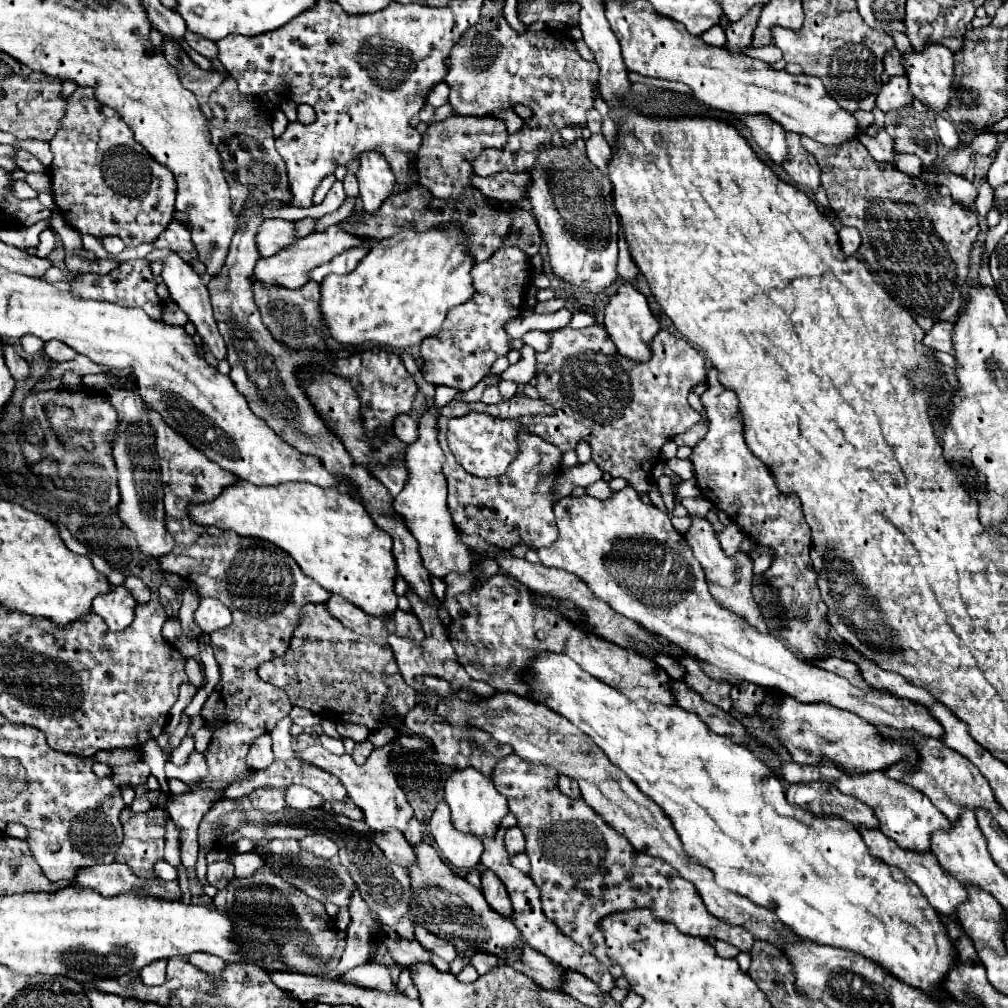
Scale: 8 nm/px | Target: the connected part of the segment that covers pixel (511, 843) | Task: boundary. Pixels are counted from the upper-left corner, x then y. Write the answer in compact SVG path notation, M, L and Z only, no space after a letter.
M512 826L512 828L508 828L508 830L506 830L504 842L506 842L506 850L508 850L508 854L510 854L510 856L524 852L526 838L524 838L524 834L520 832L520 828L518 828L518 826Z

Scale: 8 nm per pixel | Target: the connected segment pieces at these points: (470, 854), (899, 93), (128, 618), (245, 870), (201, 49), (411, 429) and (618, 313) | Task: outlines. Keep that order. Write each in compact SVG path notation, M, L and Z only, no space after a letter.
M446 800L438 802L432 818L428 820L428 828L440 850L440 856L446 858L452 866L470 870L480 864L480 854L482 854L480 838L474 834L458 832L452 826Z
M892 76L880 90L878 98L876 98L876 106L882 112L892 112L898 110L906 104L910 104L914 98L910 94L908 88L908 78L906 76Z
M122 586L112 588L112 592L100 594L92 600L92 612L102 616L108 628L114 632L124 630L132 622L134 606L136 606L136 600Z
M246 852L246 854L236 854L230 858L230 862L236 868L236 878L248 878L252 876L256 870L260 870L264 866L264 858L256 852Z
M188 32L188 46L194 48L198 54L202 54L204 58L208 60L214 60L218 58L218 50L216 50L216 44L210 42L210 40L204 40L202 36L192 36L192 32Z
M400 414L400 418L394 420L394 430L404 444L412 444L412 440L416 438L416 422L412 416Z
M622 284L618 288L618 294L610 298L610 302L604 310L604 326L606 326L606 332L610 334L614 346L618 348L618 354L622 358L636 360L636 362L650 360L650 356L652 356L650 342L658 334L660 324L658 324L658 318L650 312L644 294L640 294L636 288L632 288L630 284Z

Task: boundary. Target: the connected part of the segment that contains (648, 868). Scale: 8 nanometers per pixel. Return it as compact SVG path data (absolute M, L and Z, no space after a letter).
M508 754L496 764L492 772L492 780L498 792L508 796L510 812L518 816L518 826L524 828L528 832L528 840L532 840L532 844L526 844L526 854L532 864L530 878L536 882L536 886L542 892L544 914L548 916L548 920L552 920L560 928L564 936L580 944L584 950L606 952L604 936L600 928L596 926L602 916L608 916L608 912L626 912L632 908L648 906L656 912L656 916L660 916L660 920L670 920L684 934L726 940L728 944L734 944L742 952L750 952L754 936L746 928L732 926L712 916L704 908L704 902L700 900L700 894L696 892L696 888L692 888L688 880L676 874L676 870L668 862L646 856L642 870L632 870L638 858L632 844L628 844L624 836L618 836L618 832L612 832L612 828L608 828L608 824L604 824L604 820L600 820L600 816L596 816L596 812L592 812L592 808L584 804L584 800L572 800L566 794L562 794L558 790L556 770L546 768L546 766L532 766L524 762L522 758L518 758L516 754Z

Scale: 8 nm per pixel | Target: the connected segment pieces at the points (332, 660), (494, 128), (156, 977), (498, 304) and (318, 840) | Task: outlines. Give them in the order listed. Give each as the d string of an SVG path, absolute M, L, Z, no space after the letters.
M306 604L286 656L260 664L258 676L282 688L294 706L322 714L322 718L334 724L362 724L376 730L380 720L386 720L382 716L384 712L380 712L380 708L384 708L382 704L394 708L396 714L392 718L396 718L396 726L402 724L404 716L418 704L416 690L404 684L396 664L390 662L394 662L394 658L388 644L384 648L384 644L378 646L372 638L356 636L332 618L324 604Z
M454 116L442 122L434 122L426 130L416 158L418 182L428 192L432 192L432 196L438 196L442 200L460 200L464 192L472 188L472 176L474 176L472 162L478 158L478 154L488 148L504 150L506 142L508 142L506 122L492 116L484 118Z
M160 960L156 964L148 964L148 968L142 968L140 978L146 986L160 986L164 984L164 972L166 972L166 960Z
M500 248L486 262L476 262L472 268L474 296L448 312L444 328L436 336L428 336L420 344L422 376L426 382L438 386L446 384L456 390L470 390L484 378L496 358L510 352L510 338L506 322L522 314L524 292L530 278L530 258L520 248Z
M316 832L304 836L302 840L298 840L298 844L300 844L302 850L312 852L314 856L322 856L322 858L332 858L332 856L336 856L336 852L338 852L336 844L334 844L328 836L316 834Z

